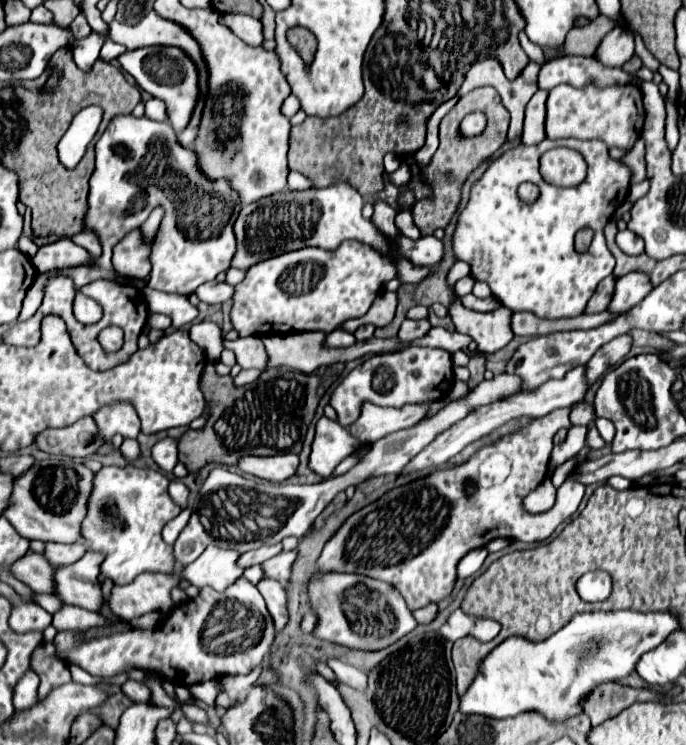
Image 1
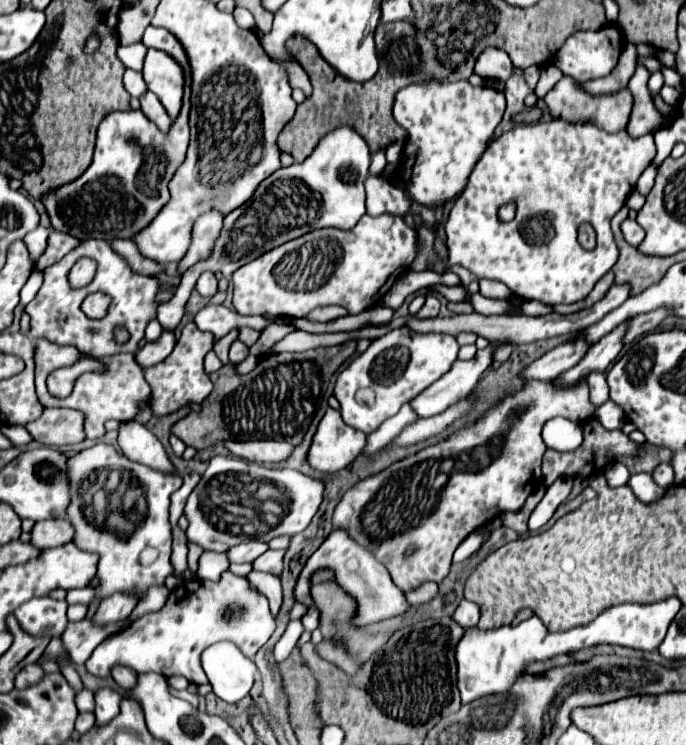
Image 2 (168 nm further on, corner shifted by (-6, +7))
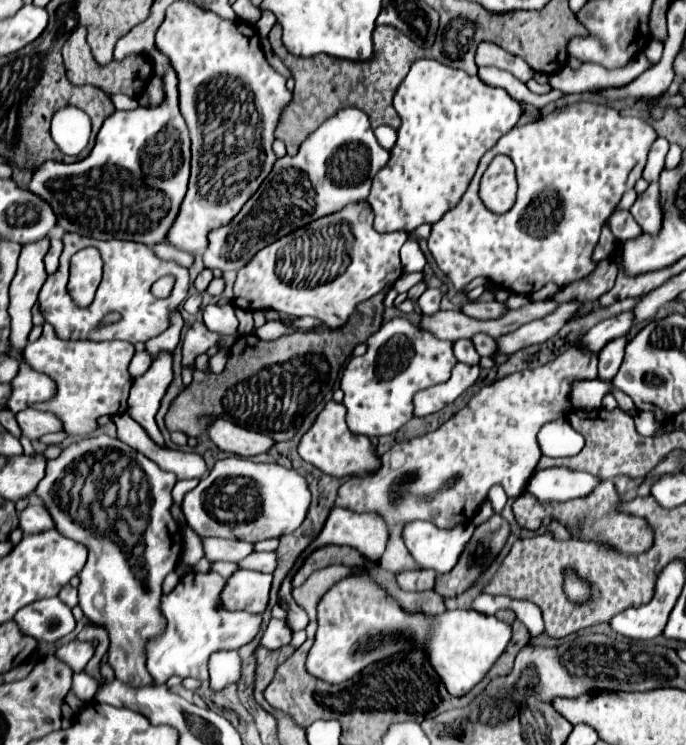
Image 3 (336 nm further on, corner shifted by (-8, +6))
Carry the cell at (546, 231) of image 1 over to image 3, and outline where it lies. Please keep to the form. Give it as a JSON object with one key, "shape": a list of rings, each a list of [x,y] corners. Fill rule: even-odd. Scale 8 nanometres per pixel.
{"shape":[[[574,102],[548,114],[548,118],[514,126],[482,156],[460,204],[432,226],[428,248],[438,268],[452,280],[456,290],[462,290],[462,286],[466,286],[472,278],[484,276],[492,284],[524,296],[532,296],[548,282],[554,282],[558,288],[566,288],[572,282],[586,278],[596,270],[592,252],[598,244],[600,230],[620,198],[632,190],[636,180],[642,176],[654,140],[656,132],[646,120],[620,116],[618,110],[594,102]],[[498,152],[506,152],[512,158],[518,180],[516,204],[506,214],[490,212],[478,196],[478,182]]]}

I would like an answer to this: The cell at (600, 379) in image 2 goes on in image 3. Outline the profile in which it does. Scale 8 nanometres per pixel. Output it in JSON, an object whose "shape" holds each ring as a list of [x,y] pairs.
{"shape":[[[616,338],[608,342],[604,350],[600,350],[598,354],[598,378],[600,380],[610,382],[616,376],[620,362],[624,358],[624,346],[626,346],[626,338]]]}

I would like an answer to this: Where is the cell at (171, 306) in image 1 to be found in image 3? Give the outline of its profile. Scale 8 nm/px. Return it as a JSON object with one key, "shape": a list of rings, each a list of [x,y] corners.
{"shape":[[[138,350],[130,362],[130,374],[138,378],[150,368],[150,364],[152,364],[152,356],[148,354],[148,350]]]}

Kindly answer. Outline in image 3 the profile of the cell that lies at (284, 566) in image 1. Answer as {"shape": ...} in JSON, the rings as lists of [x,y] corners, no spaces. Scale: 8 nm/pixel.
{"shape":[[[252,552],[244,562],[238,562],[244,570],[258,570],[258,572],[274,572],[278,566],[276,552]]]}

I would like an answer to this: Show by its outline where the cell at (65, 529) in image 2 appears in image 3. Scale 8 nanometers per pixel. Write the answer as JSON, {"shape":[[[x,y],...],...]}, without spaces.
{"shape":[[[34,502],[20,514],[20,528],[24,534],[40,534],[56,528],[56,524],[46,506],[42,502]]]}

